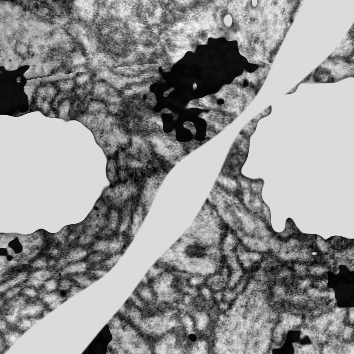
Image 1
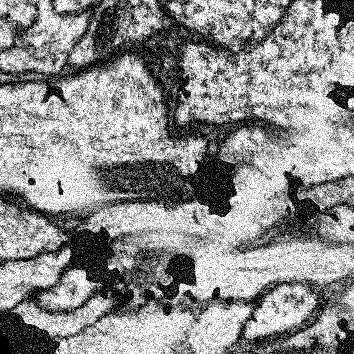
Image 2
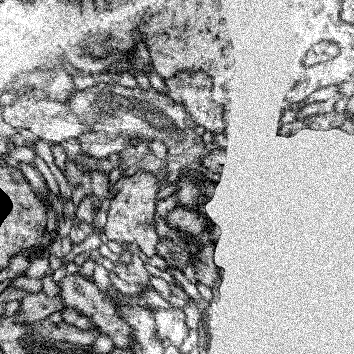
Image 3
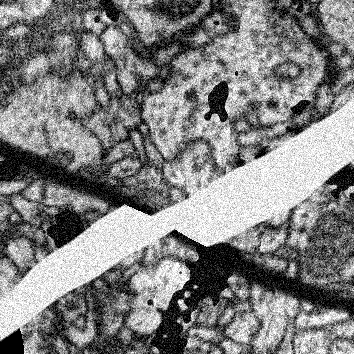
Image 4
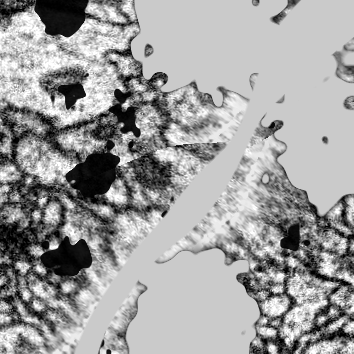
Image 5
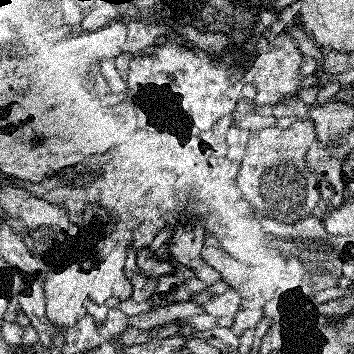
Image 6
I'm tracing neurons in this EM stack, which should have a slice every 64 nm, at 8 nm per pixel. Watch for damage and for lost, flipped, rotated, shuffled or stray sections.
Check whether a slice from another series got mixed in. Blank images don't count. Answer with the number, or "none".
2

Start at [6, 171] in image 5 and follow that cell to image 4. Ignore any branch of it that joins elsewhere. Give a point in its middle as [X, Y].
[31, 210]

